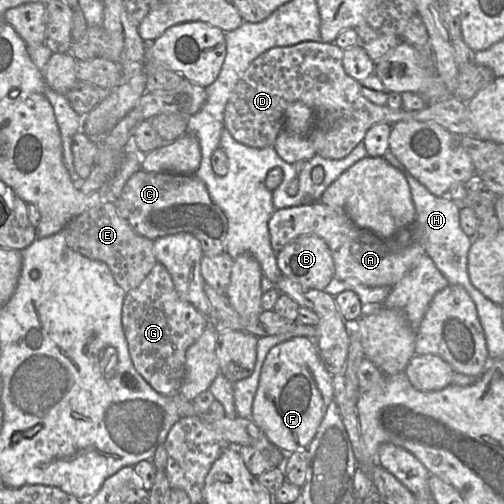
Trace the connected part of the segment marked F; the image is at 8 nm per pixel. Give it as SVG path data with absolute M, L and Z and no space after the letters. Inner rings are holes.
M293 337L275 345L269 350L261 369L251 419L267 439L284 453L290 454L307 449L317 433L329 404L334 399L332 377L313 339Z

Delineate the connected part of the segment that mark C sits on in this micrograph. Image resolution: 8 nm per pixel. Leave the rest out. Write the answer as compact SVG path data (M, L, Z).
M140 169L129 178L115 206L118 215L137 234L150 240L188 232L199 240L203 255L213 257L225 251L227 218L195 174L150 173Z

